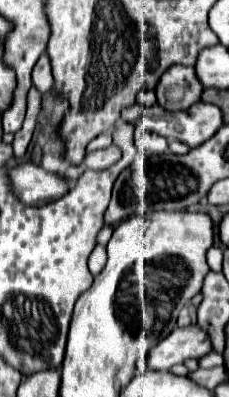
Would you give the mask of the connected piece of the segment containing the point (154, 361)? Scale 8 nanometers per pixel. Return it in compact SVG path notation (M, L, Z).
M198 324L172 330L160 344L150 348L138 360L138 372L144 370L170 370L174 364L182 364L188 358L202 358L212 350L210 338Z

